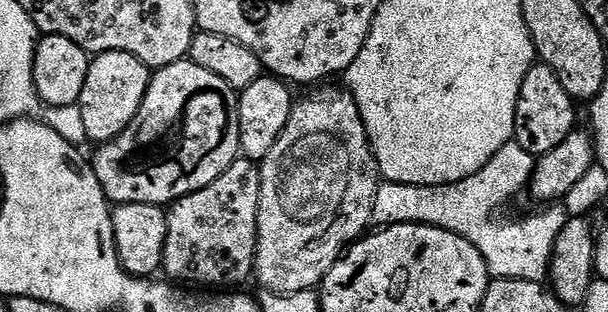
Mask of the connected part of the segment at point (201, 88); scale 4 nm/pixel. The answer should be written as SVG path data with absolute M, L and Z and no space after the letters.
M184 61L158 68L137 117L93 155L101 189L112 204L140 203L166 208L197 189L205 189L240 158L239 97L221 77Z

